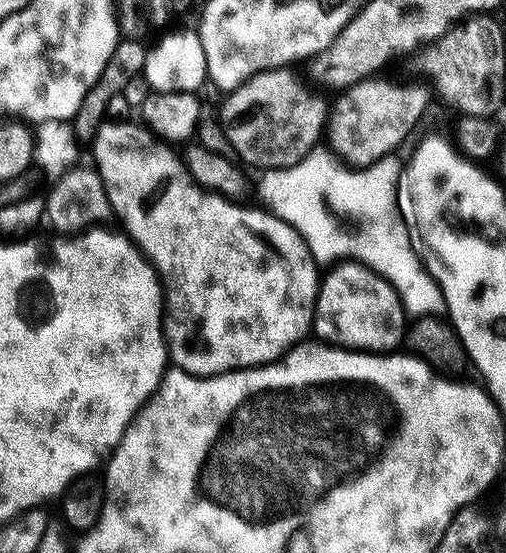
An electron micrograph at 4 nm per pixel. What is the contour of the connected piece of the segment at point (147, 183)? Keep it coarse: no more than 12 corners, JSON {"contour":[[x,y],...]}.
{"contour":[[142,124],[89,148],[154,265],[170,360],[280,360],[321,273],[269,211],[202,189]]}

